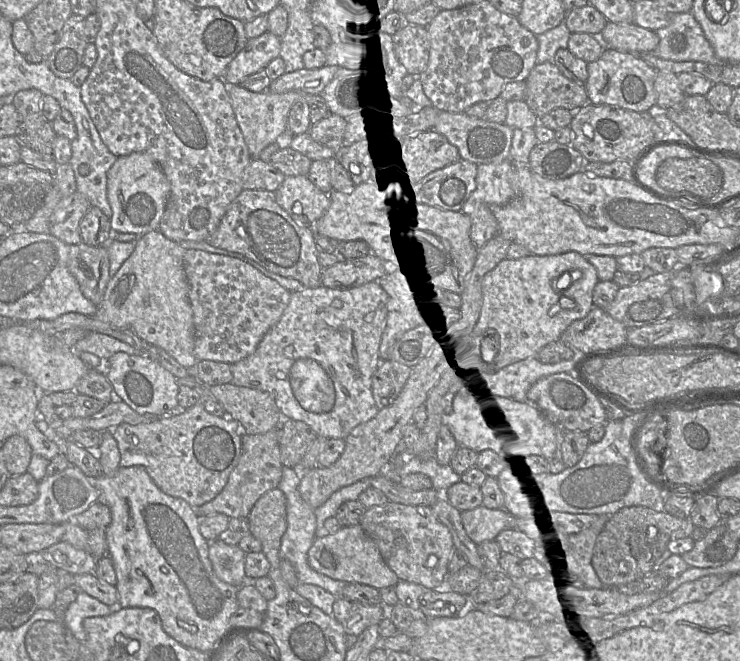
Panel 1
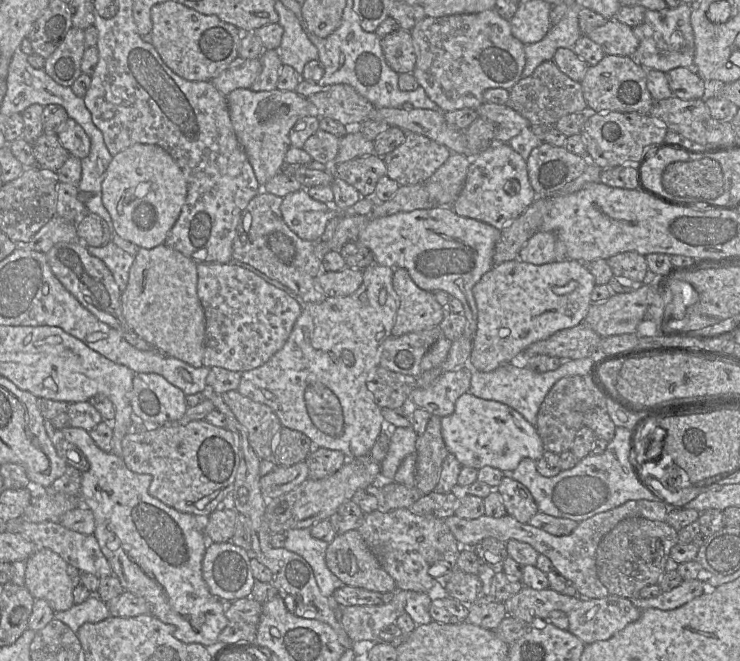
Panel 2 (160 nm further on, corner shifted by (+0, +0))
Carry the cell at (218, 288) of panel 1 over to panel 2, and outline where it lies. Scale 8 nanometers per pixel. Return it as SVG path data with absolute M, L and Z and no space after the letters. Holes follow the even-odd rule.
M197 264L197 293L206 321L203 366L245 372L266 363L286 343L303 303L235 264Z

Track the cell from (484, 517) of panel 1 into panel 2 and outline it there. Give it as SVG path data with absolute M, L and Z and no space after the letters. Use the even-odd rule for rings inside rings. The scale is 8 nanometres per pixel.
M630 500L616 508L598 513L584 521L568 535L555 536L534 527L528 523L521 523L506 514L500 518L482 515L476 519L459 518L455 514L444 519L458 543L465 548L474 548L485 538L495 538L503 543L517 540L528 543L539 554L550 559L554 569L562 576L573 582L580 597L585 599L599 599L617 595L636 600L640 598L640 591L649 585L657 584L666 571L666 563L670 551L678 543L678 531L666 522L669 511L668 505L662 500Z

